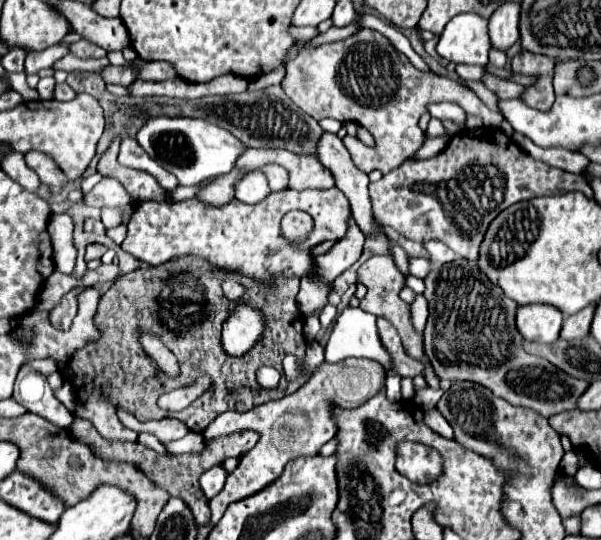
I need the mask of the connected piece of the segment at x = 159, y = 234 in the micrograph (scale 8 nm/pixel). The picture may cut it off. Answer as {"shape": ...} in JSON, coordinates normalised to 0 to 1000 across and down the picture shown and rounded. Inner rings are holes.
{"shape":[[[561,350],[544,354],[461,354],[448,357],[438,372],[424,380],[401,376],[388,369],[368,383],[341,380],[328,369],[318,372],[231,372],[225,394],[215,406],[215,431],[201,450],[201,461],[221,476],[248,487],[268,491],[275,483],[295,480],[301,472],[341,476],[361,494],[398,502],[411,513],[431,517],[438,524],[454,509],[474,513],[507,513],[517,498],[521,476],[514,461],[534,446],[567,446],[581,424],[584,387],[577,365]],[[484,387],[501,387],[521,402],[521,431],[501,454],[474,446],[468,431],[468,406]]]}

